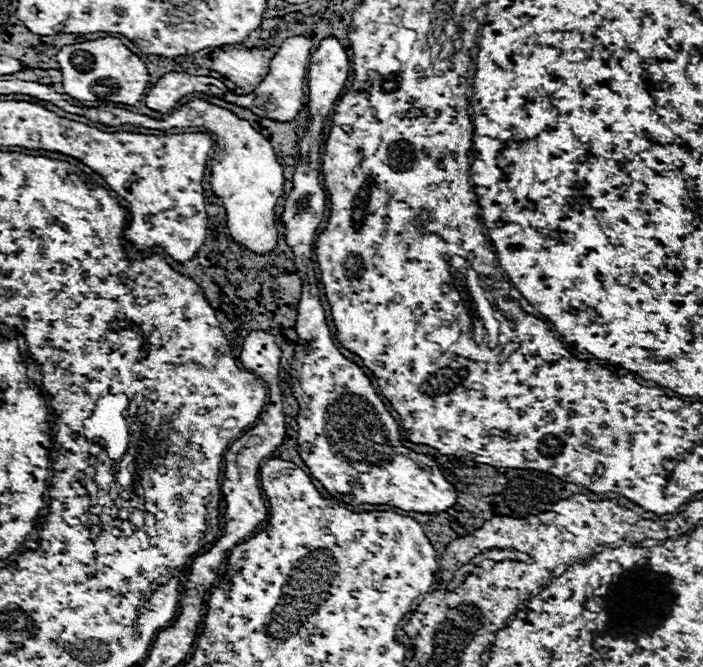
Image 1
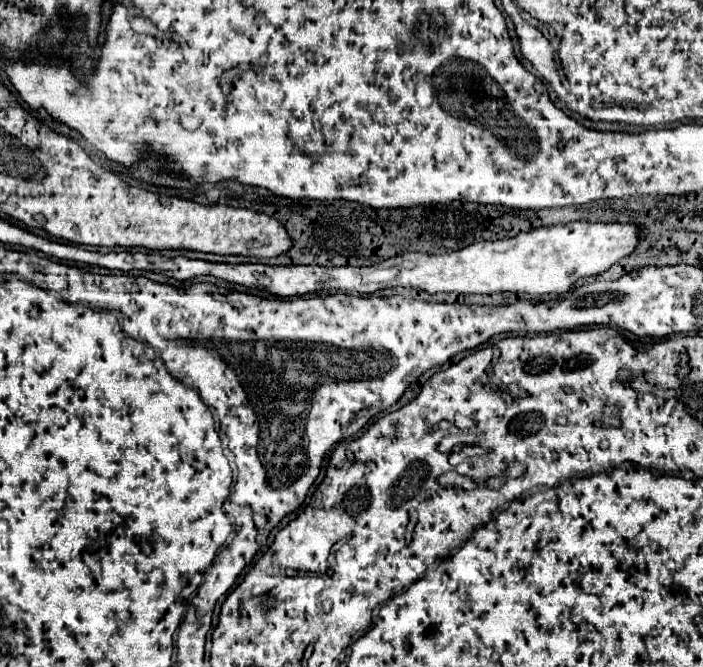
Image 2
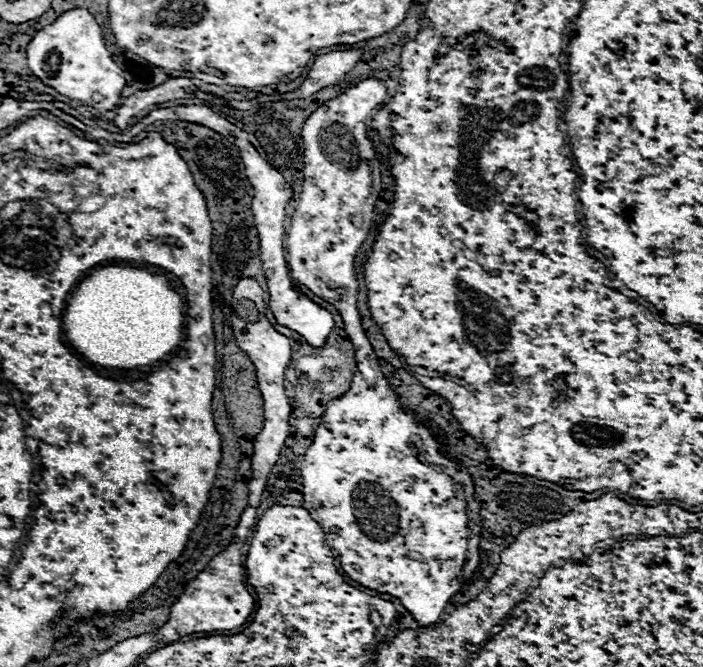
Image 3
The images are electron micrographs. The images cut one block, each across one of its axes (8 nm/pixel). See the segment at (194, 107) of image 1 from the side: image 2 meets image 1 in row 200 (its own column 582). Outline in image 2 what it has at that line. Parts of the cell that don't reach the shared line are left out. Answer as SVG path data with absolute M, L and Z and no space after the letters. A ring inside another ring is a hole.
M570 222L564 226L538 228L532 232L520 232L514 238L504 238L496 242L478 242L450 254L426 254L426 252L410 252L398 258L390 258L380 262L378 266L368 268L322 268L322 266L266 266L266 264L212 264L202 260L188 258L164 258L160 254L144 254L144 252L110 252L110 254L46 254L58 260L82 262L88 266L100 266L108 270L146 270L146 272L166 272L176 280L192 280L196 276L216 276L220 280L240 284L246 288L256 288L268 292L272 296L290 298L314 292L362 292L370 294L382 288L420 288L430 294L434 292L456 292L456 294L498 294L498 292L514 292L514 294L556 294L562 296L570 290L570 286L584 278L596 276L608 270L618 260L626 258L634 252L640 240L640 230L636 224L590 224L590 222Z

